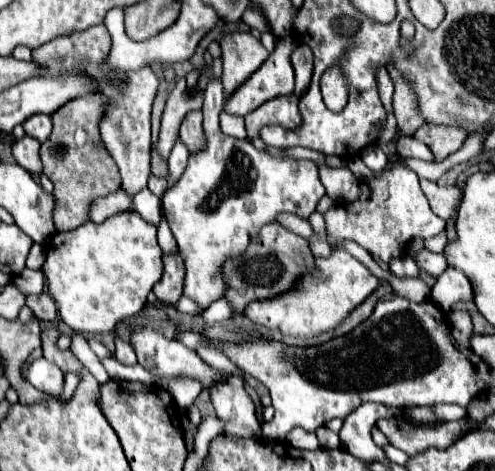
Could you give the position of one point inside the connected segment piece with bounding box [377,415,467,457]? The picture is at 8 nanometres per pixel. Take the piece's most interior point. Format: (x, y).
(411, 438)

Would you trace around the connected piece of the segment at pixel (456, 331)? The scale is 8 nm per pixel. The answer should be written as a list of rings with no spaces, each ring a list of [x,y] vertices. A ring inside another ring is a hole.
[[[449,311],[449,325],[451,325],[451,335],[455,337],[455,341],[459,341],[459,345],[469,347],[469,337],[473,333],[473,323],[469,313]]]

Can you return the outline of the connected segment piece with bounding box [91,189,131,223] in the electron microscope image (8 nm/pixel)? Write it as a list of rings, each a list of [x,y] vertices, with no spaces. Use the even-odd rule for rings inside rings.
[[[119,189],[117,193],[109,195],[107,199],[99,199],[93,207],[91,207],[91,221],[95,223],[101,223],[117,213],[123,213],[123,211],[129,211],[131,209],[131,199],[123,193],[123,189]]]

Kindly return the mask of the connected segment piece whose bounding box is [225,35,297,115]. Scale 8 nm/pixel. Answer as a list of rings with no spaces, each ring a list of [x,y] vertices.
[[[287,35],[283,39],[277,39],[273,55],[269,55],[269,59],[243,83],[243,87],[239,87],[231,95],[231,99],[225,101],[225,111],[235,113],[235,115],[247,115],[249,111],[257,109],[261,103],[265,103],[265,101],[269,101],[273,97],[293,93],[295,73],[293,73],[293,67],[291,67],[291,53],[295,51],[295,47],[297,47],[297,39],[293,35]]]

